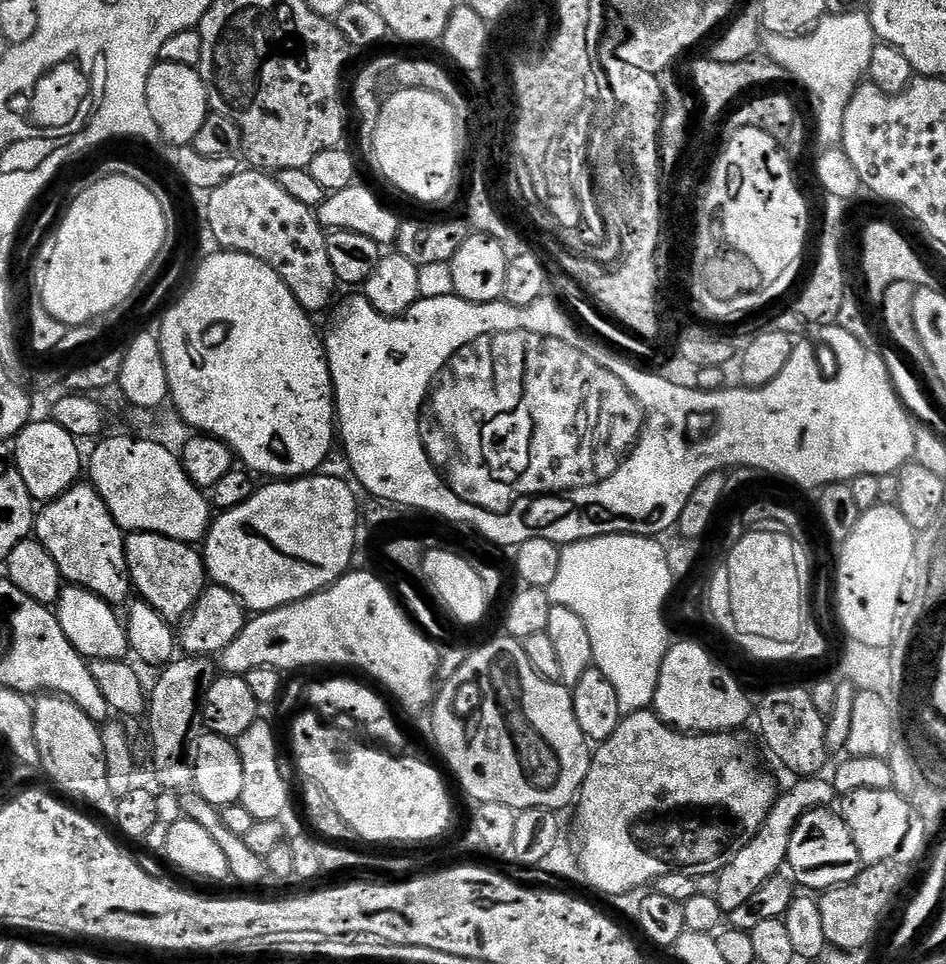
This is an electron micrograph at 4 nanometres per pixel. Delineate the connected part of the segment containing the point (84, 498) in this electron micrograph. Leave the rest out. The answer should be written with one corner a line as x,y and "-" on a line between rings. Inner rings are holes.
78,482
67,489
63,495
45,503
37,513
34,536
54,558
54,562
57,562
61,577
69,585
88,589
113,606
120,606
120,603
123,605
129,601
132,587
125,556
125,533
114,522
109,508
91,483

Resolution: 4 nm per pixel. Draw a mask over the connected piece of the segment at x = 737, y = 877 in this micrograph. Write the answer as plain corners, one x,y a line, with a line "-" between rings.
806,776
792,783
796,784
790,785
785,792
783,789
777,795
770,814
766,814
766,822
762,822
758,834
754,834
754,838
750,838
750,842
746,842
746,846
742,846
742,850
738,850
738,854
734,854
734,858
730,858
728,865
715,877
714,895
718,906
724,913
738,910
738,906
750,902
750,898
758,890
758,886
762,886
762,882
777,875
785,867
790,834
796,823
802,818
802,814
815,808
829,807
833,803
831,800
837,799
838,796
832,788
831,779
828,778

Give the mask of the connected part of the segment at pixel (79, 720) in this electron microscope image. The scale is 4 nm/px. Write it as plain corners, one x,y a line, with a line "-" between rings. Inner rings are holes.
40,694
35,697
34,710
34,738
38,742
40,751
39,767
60,788
65,788
72,796
81,796
84,800
100,800
108,796
106,782
106,754
102,750
102,738
97,721
90,719
87,714
74,702
64,696
55,694

